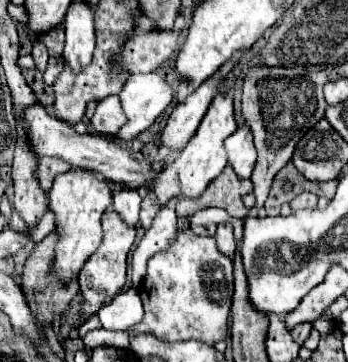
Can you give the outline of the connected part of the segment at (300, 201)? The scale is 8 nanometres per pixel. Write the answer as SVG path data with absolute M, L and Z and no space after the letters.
M304 192L304 194L296 196L296 198L290 202L290 208L292 208L292 210L302 210L302 208L314 210L316 204L318 204L318 198L316 198L314 194L310 194L310 192Z

